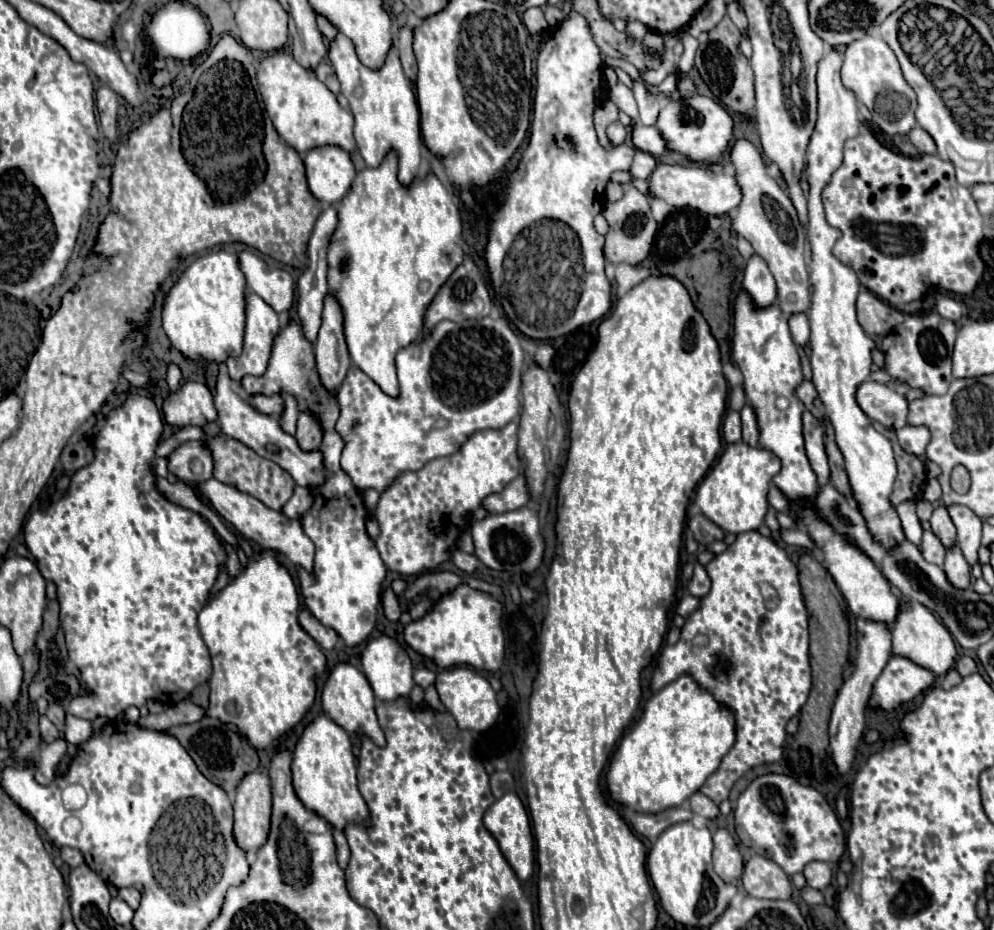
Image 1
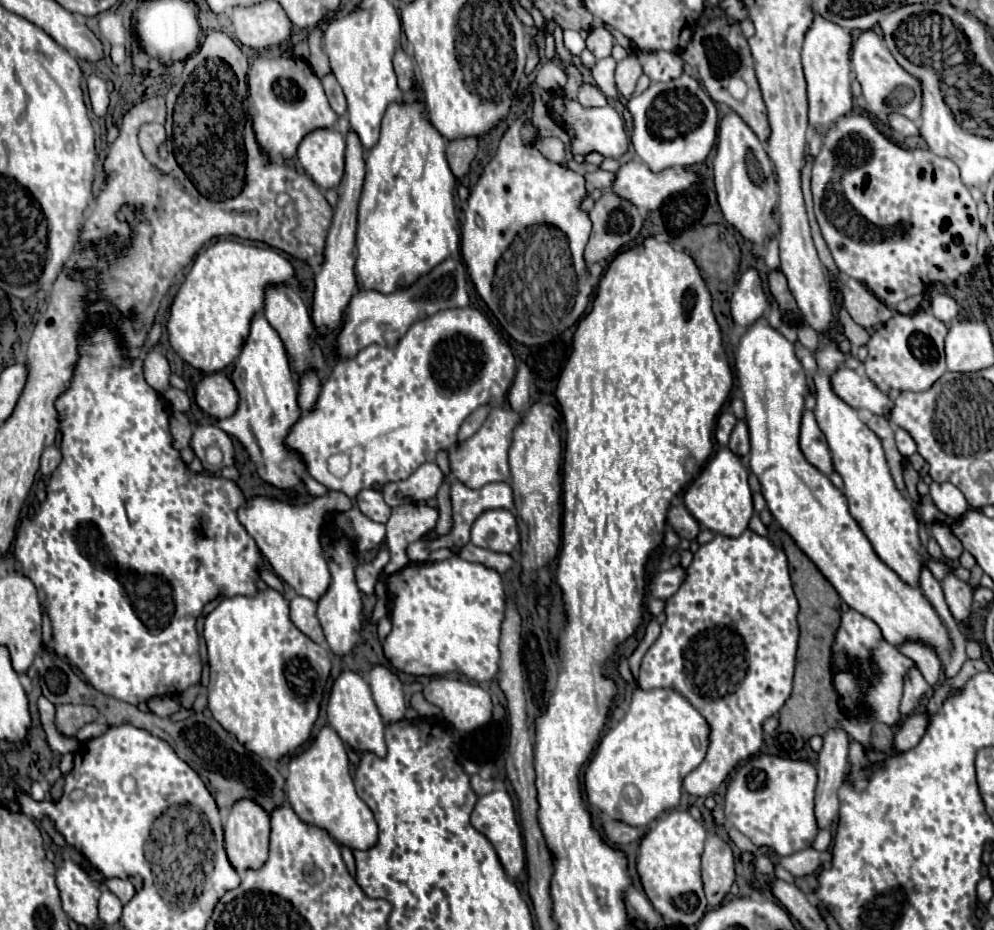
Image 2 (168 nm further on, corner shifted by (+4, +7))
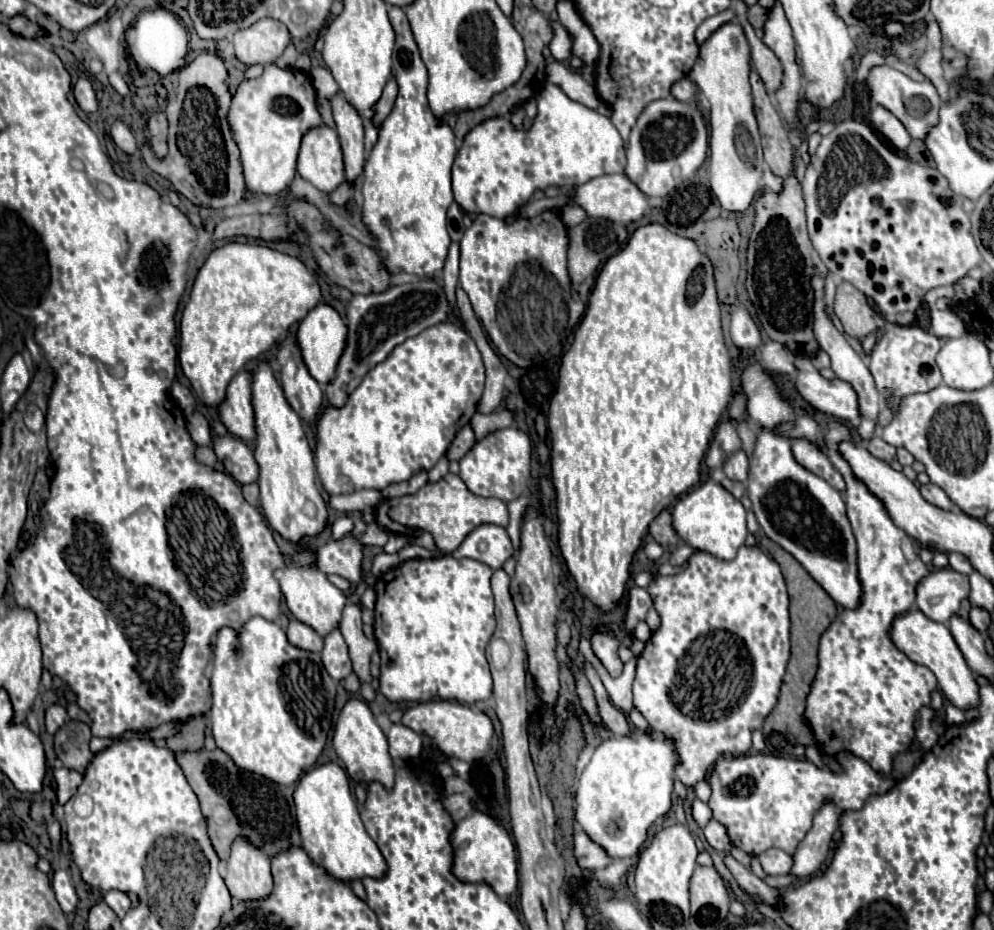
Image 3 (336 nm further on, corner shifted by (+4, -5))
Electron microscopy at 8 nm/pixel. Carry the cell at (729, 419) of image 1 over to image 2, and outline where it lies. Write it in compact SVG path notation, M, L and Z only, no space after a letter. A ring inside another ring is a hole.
M725 411L725 413L719 415L717 429L715 429L715 439L717 439L717 443L721 447L725 447L729 443L729 435L731 435L735 423L737 423L737 419L735 419L735 415L731 411Z

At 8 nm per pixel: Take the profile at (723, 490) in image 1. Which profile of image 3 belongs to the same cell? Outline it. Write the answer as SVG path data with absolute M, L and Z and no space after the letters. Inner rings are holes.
M707 481L687 495L683 495L673 507L673 529L677 535L693 549L705 551L721 561L729 561L737 555L737 549L745 543L747 523L745 523L745 507L739 499L733 499L721 485L715 481Z

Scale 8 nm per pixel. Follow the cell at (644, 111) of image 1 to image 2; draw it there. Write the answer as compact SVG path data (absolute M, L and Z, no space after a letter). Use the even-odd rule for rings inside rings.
M595 23L593 29L587 35L587 49L597 57L597 59L605 59L611 55L611 49L615 45L615 37L611 31L605 29L603 23Z

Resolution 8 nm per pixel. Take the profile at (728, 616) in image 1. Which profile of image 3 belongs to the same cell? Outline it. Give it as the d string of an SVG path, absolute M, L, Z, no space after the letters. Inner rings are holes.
M741 547L737 557L731 561L719 561L709 553L693 553L693 557L689 557L685 571L677 573L677 575L667 575L667 577L655 577L649 587L647 587L653 607L661 617L661 625L659 629L651 635L651 639L645 643L645 649L641 651L639 659L637 659L637 673L635 673L635 681L633 681L633 705L635 709L649 721L649 725L659 731L661 735L669 737L677 749L677 769L675 775L679 781L683 781L683 785L693 787L697 781L705 779L709 769L713 767L713 763L723 757L723 755L745 755L751 749L751 733L755 729L763 727L765 717L771 713L771 709L777 703L779 697L779 687L781 687L781 679L785 673L785 665L789 661L789 597L787 597L787 589L785 589L785 581L781 575L779 565L775 563L773 557L765 555L759 547Z

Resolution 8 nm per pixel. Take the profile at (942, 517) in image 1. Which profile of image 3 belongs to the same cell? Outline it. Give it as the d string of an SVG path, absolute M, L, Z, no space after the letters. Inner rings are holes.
M949 553L949 565L951 565L951 569L955 569L959 573L965 573L965 575L973 573L973 567L971 567L969 559L963 557L961 553Z

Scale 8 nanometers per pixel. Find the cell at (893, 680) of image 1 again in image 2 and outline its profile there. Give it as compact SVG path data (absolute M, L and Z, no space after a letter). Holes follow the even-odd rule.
M911 667L905 675L905 687L903 687L903 699L899 705L899 711L903 717L907 717L911 711L915 711L921 703L921 699L927 695L929 685L923 679L923 675L919 673L917 667Z

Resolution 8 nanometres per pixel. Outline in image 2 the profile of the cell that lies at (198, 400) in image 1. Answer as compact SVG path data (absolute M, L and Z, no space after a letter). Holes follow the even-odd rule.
M221 373L205 375L201 381L197 381L193 391L199 409L211 417L225 419L231 417L237 409L239 397L227 375Z

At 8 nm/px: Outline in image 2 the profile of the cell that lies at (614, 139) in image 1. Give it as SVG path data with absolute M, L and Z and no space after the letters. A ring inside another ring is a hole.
M557 95L549 103L549 115L553 119L557 115L561 115L563 121L567 121L567 129L575 133L575 139L571 143L573 153L585 155L587 151L599 151L603 157L621 157L629 149L629 137L625 131L625 121L611 105L583 109L577 101L569 101L565 95Z

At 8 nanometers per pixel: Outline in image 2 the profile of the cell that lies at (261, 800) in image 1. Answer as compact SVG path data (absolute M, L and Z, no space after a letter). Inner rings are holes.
M245 797L245 801L235 801L225 823L225 849L231 865L237 871L257 869L267 861L267 847L269 847L269 813L265 813L265 809L261 809L261 805L257 805L255 801L249 801L249 797Z

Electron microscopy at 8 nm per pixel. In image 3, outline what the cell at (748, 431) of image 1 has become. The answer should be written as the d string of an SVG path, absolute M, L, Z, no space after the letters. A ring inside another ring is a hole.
M745 451L733 453L733 455L727 459L725 467L723 467L725 475L727 475L731 481L741 481L741 483L747 481L747 469L749 469L749 461L747 461Z

